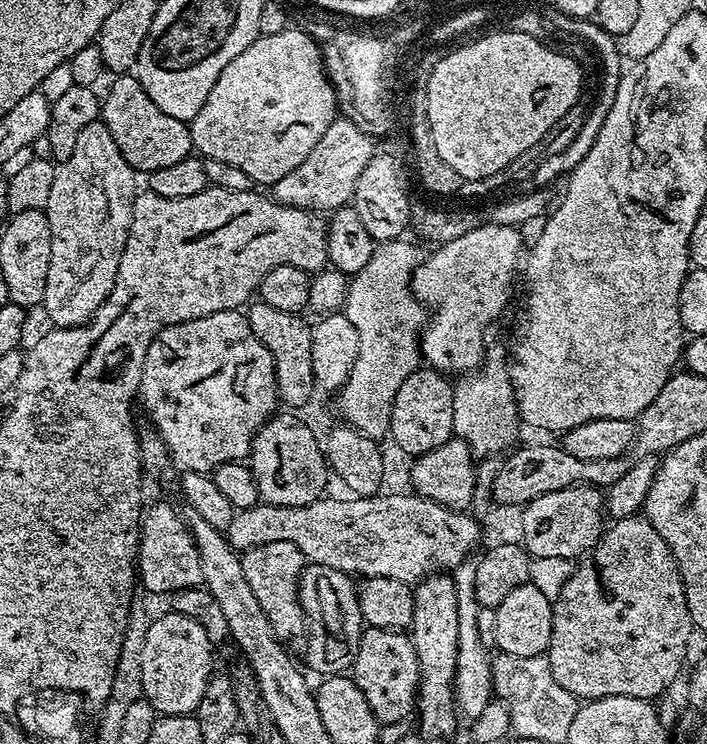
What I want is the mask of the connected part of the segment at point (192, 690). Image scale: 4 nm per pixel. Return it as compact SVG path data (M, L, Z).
M165 612L165 616L157 620L155 617L149 623L146 633L142 653L142 696L156 714L186 716L195 713L198 702L202 702L202 690L206 690L206 682L214 671L214 646L197 620L180 612Z

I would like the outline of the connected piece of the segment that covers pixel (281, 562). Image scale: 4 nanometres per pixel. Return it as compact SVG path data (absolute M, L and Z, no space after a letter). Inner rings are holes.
M266 542L243 553L240 565L242 574L246 574L246 582L250 582L250 590L254 590L254 598L258 598L258 606L262 606L277 640L289 642L295 636L305 635L306 621L300 605L300 575L306 567L302 550L298 550L294 542Z

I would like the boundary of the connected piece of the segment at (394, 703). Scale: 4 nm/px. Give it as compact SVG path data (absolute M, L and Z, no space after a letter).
M365 627L350 675L381 725L413 715L420 690L420 663L411 639L403 631Z

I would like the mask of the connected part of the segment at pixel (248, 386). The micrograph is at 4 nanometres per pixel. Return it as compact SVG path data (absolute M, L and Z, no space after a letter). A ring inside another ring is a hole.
M243 311L206 314L206 318L166 326L150 342L138 396L141 401L144 399L144 408L152 419L151 427L166 442L173 465L181 464L184 472L208 474L222 464L243 461L252 451L256 432L277 411L274 358L270 358L270 350L250 330Z

